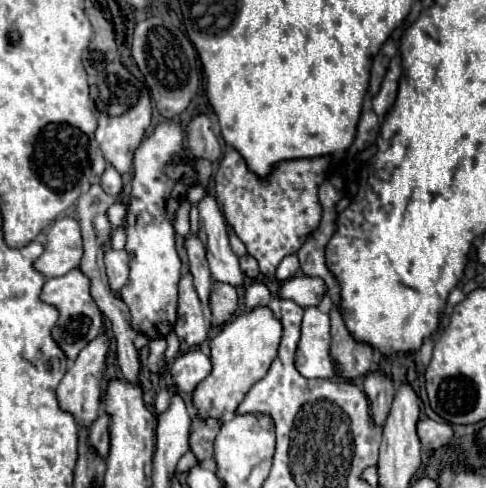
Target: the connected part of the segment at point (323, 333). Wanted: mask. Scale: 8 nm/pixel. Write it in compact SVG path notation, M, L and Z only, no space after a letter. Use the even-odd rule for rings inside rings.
M308 307L302 319L302 335L296 349L296 369L304 377L332 377L334 363L328 355L330 345L330 315L318 307Z

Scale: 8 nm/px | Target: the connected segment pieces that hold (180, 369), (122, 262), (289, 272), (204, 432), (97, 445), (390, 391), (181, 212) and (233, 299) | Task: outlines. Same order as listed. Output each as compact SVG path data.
M200 349L180 353L170 365L170 375L180 393L192 393L196 385L210 375L210 371L210 357L204 355Z
M106 247L104 251L104 265L110 279L110 289L118 295L118 289L128 281L128 253L126 251L112 251Z
M288 255L288 257L286 257L286 259L280 263L280 267L276 269L276 279L278 279L278 281L290 279L292 275L296 275L298 267L300 267L298 257L296 257L296 255Z
M194 419L192 421L192 433L190 433L190 449L200 459L212 457L212 443L220 431L220 423L216 419Z
M100 413L98 419L92 423L90 433L90 447L94 447L94 451L98 451L98 455L102 455L102 459L108 455L108 415Z
M370 373L364 377L364 391L370 399L372 421L382 427L386 423L386 415L390 413L390 403L394 399L394 387L390 379L386 379L384 375Z
M182 199L182 203L180 203L180 207L178 207L178 211L176 211L176 215L174 215L174 229L175 232L182 237L187 237L190 233L190 214L191 204L188 199Z
M212 283L208 309L212 313L212 325L214 327L224 325L228 319L232 319L232 313L236 313L236 309L238 309L236 289L226 283Z

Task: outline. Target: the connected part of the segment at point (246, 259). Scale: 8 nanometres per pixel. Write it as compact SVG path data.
M244 255L244 257L240 257L240 267L242 267L242 271L248 275L248 277L258 277L258 263L256 263L256 259L254 257L250 257L250 255Z

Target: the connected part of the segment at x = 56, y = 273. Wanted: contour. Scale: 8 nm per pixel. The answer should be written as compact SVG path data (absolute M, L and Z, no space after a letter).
M72 217L56 219L46 229L46 247L44 253L36 259L34 269L40 271L46 279L62 277L70 269L76 269L82 259L82 235L80 225Z

